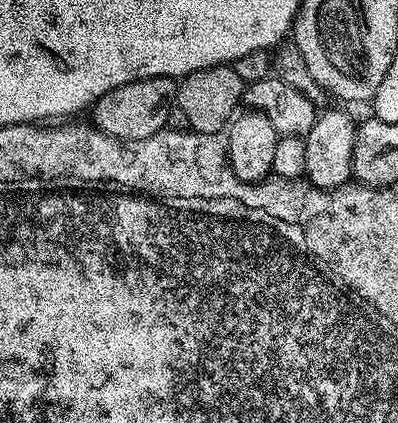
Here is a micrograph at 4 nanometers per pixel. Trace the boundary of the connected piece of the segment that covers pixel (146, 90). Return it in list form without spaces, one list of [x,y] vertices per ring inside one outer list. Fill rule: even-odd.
[[[150,77],[118,85],[118,89],[110,89],[110,93],[106,93],[98,102],[92,104],[91,126],[110,137],[122,139],[125,143],[142,141],[167,128],[170,109],[176,106],[177,86],[177,80],[166,77]]]

